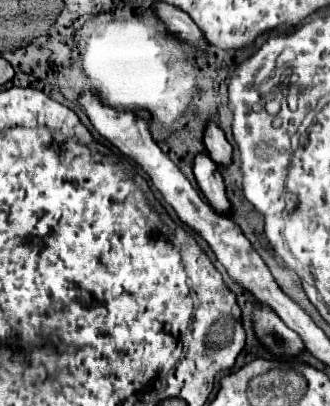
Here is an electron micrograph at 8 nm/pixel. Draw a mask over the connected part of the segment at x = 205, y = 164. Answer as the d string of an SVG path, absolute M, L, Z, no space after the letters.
M198 152L194 156L194 176L198 180L198 188L206 196L206 200L220 212L228 214L230 204L224 192L224 182L218 172L218 166L212 162L212 158L206 152Z

